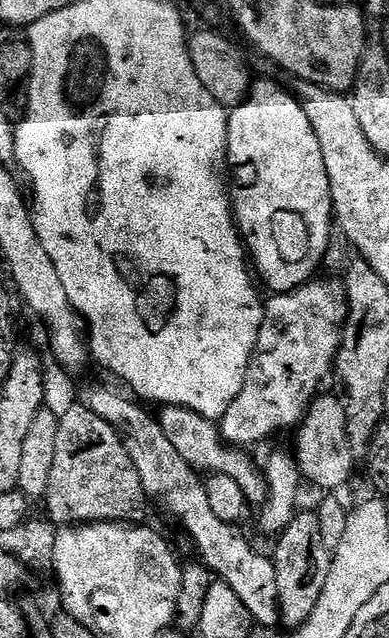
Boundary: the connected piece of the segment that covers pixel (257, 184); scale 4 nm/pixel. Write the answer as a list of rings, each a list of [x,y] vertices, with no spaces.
[[[256,79],[243,103],[230,109],[225,160],[228,165],[231,163],[231,176],[235,179],[233,215],[257,276],[259,271],[258,279],[263,279],[275,294],[310,284],[319,264],[321,268],[324,263],[327,246],[333,239],[333,205],[325,158],[321,158],[321,142],[317,142],[317,134],[309,118],[305,118],[302,104],[290,91],[283,92],[281,85]]]

